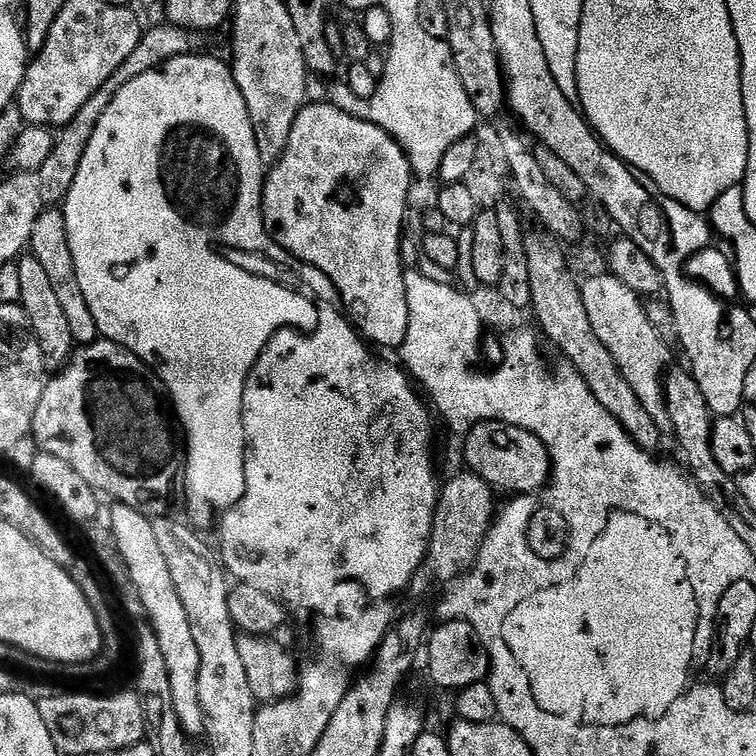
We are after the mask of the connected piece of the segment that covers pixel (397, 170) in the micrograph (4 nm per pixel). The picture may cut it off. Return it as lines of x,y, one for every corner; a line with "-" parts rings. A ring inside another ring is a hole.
331,102
312,103
305,103
298,118
294,118
294,130
290,130
290,142
286,142
286,150
282,154
282,158
267,169
264,177
264,197
262,198
264,225
272,241
278,246
282,246
282,250
286,250
295,260
301,260
303,264
309,264
322,270
322,274
326,274
326,278
330,278
334,292
340,295
341,302
339,301
339,303
342,305
347,319
351,321
356,331
369,345
375,346
377,349
398,350
406,338
406,330
410,322
410,306
406,306
406,282
404,281
406,269
400,260
400,253
402,251
401,237
404,231
404,215
410,207
408,191
411,190
412,184
414,185
412,167
396,139
390,134
386,134
386,130
382,130
362,118
354,118
350,114
338,110

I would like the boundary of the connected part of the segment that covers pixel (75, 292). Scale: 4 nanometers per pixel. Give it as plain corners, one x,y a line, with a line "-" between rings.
45,210
38,218
38,222
34,222
34,234
30,234
28,243
30,255
38,258
38,263
43,266
62,306
62,314
66,314
73,341
83,346
101,339
98,326
94,322
94,314
90,314
90,306
82,294
82,285
78,282
78,270
74,270
74,254
70,254
70,234
66,234
66,218
63,211

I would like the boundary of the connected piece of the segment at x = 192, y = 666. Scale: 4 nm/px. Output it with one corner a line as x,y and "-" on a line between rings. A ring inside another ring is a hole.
113,503
108,512
106,523
112,529
114,542
118,546
118,554
124,563
126,580
132,583
140,604
144,607
147,623
151,624
154,634
158,638
158,646
162,649
166,661
166,670
170,673
170,687
174,711
178,713
178,722
182,722
182,730
190,738
203,737
206,733
206,718
202,710
202,697
198,690
198,674
202,674
202,658
198,654
198,645
194,643
194,634
190,631
190,617
182,607
182,598
178,598
178,590
174,586
174,578
170,575
170,569
166,558
161,554
154,535
154,526
149,517
142,515
125,504

